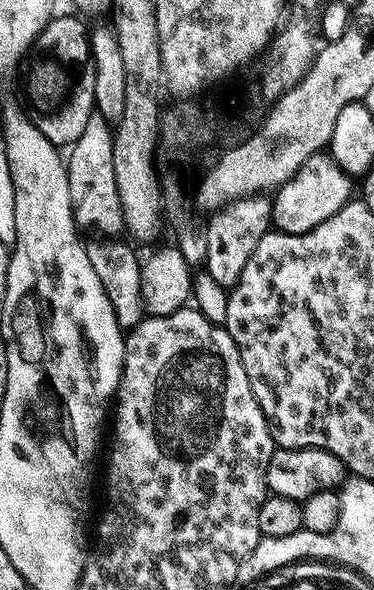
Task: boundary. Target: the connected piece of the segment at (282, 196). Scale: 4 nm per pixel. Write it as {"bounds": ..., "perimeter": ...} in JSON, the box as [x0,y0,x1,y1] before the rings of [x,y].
{"bounds":[271,153,355,233],"perimeter":[[[322,153],[307,157],[303,165],[287,181],[284,186],[277,189],[271,199],[271,223],[276,230],[285,233],[307,233],[315,229],[327,217],[335,217],[355,195],[355,179],[333,159],[332,155]]]}

